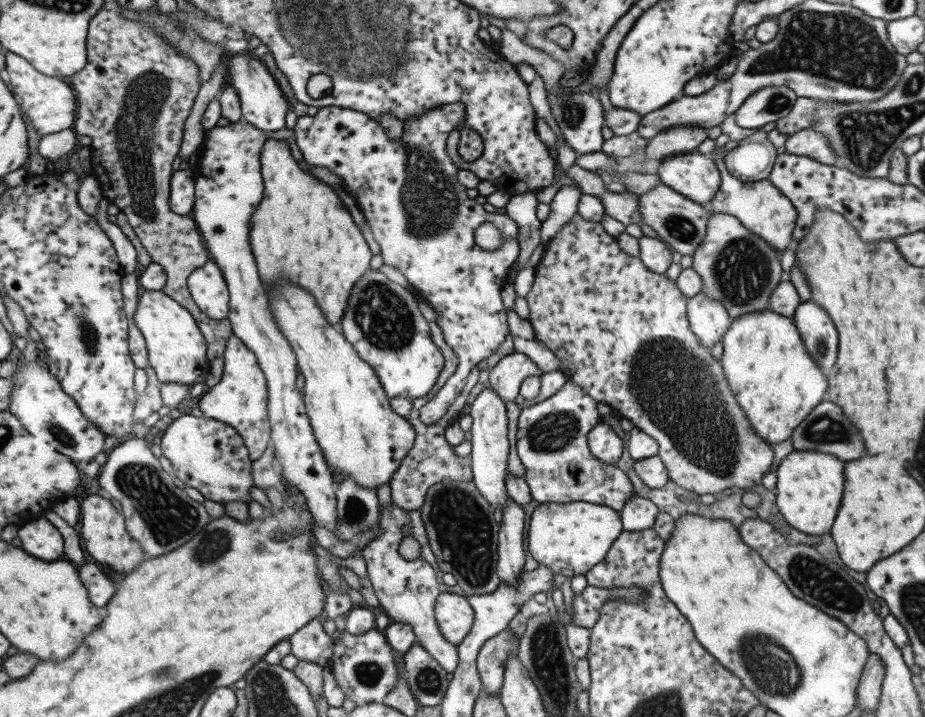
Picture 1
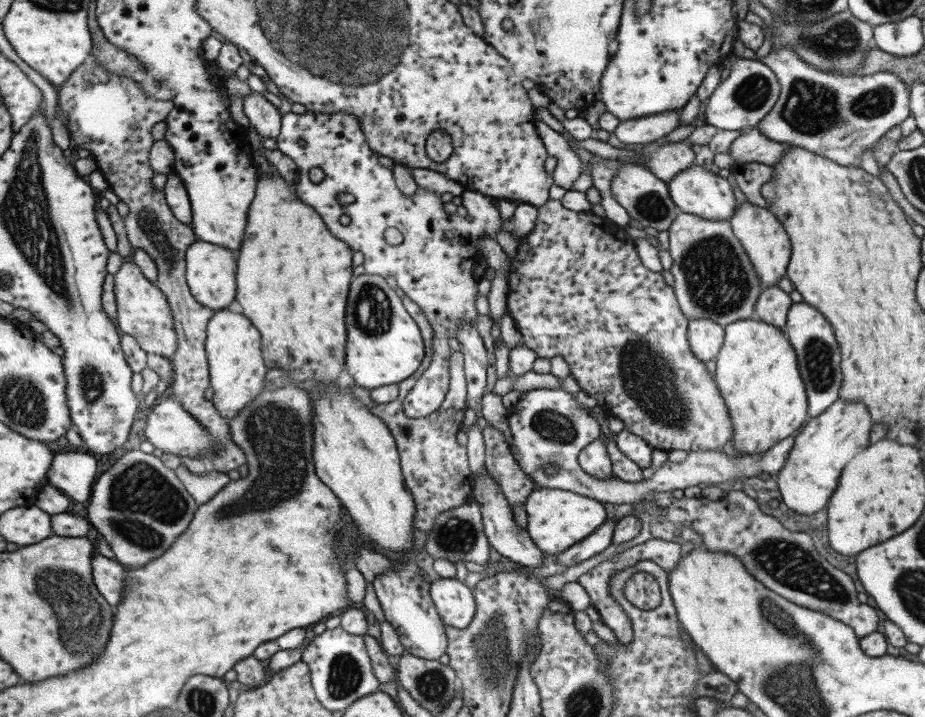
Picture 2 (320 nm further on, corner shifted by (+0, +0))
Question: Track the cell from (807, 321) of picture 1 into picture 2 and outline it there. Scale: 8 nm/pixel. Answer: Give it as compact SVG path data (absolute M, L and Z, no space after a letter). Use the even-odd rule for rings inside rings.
M803 301L792 303L782 326L784 336L795 352L797 368L804 384L806 412L809 418L819 416L835 399L841 386L840 348L825 317Z

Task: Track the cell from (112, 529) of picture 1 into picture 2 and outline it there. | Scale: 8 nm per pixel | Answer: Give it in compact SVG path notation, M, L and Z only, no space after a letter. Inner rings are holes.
M84 449L57 453L48 472L50 485L72 500L87 504L93 496L99 472L99 464L92 455Z

